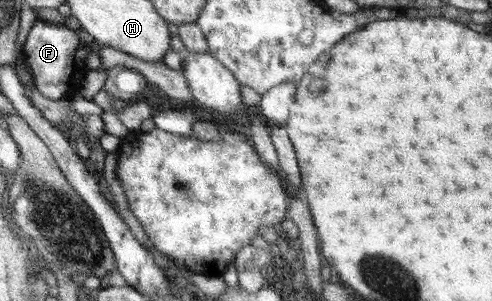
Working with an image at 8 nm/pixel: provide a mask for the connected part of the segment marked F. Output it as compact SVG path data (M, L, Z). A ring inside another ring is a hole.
M37 18L29 30L21 59L25 59L25 63L29 65L33 73L35 88L47 98L61 100L75 82L75 62L83 58L85 54L87 54L87 48L83 48L83 44L79 46L75 29L57 26Z

